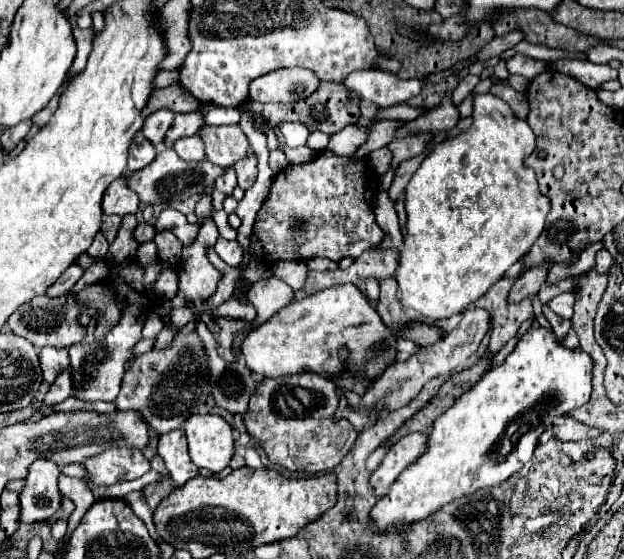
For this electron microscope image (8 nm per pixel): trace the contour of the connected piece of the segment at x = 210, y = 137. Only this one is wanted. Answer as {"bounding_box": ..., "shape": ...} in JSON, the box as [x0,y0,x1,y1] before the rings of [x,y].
{"bounding_box":[199,126,253,168],"shape":[[[203,126],[199,136],[205,144],[207,160],[227,168],[233,166],[243,156],[251,156],[253,150],[239,126]]]}

